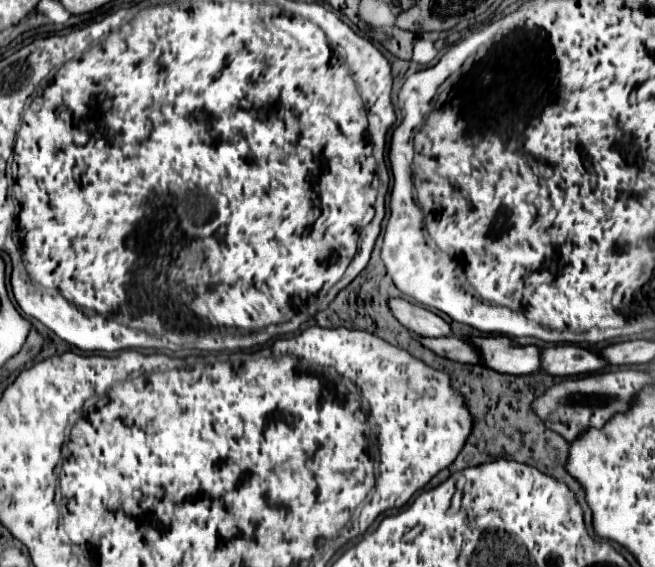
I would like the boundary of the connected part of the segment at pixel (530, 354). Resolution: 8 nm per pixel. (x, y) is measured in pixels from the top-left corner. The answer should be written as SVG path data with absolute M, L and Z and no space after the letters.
M508 336L472 338L470 342L484 354L484 366L496 372L512 376L542 372L542 350L538 346L520 346Z

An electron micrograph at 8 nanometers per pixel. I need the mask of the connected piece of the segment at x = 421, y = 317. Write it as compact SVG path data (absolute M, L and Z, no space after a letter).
M394 298L388 304L390 304L390 310L394 312L394 316L400 320L400 324L404 324L416 336L444 338L444 336L452 334L448 322L444 322L438 314L434 314L422 306L410 304L410 302L400 300L400 298Z

